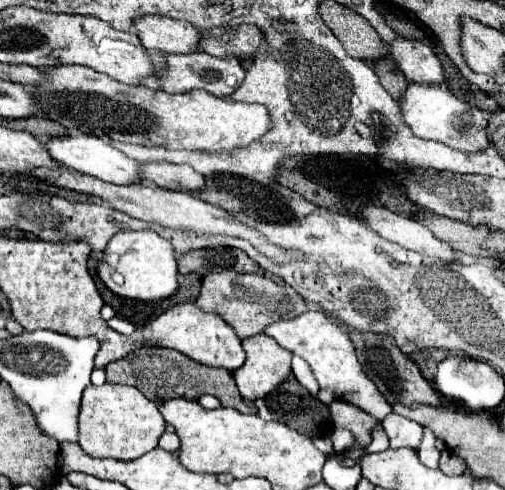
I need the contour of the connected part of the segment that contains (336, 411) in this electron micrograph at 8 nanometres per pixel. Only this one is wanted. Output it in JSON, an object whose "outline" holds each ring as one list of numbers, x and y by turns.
{"outline":[[334,400,330,404,330,412,332,412,334,426,350,430,356,436,356,440,360,442,362,450,372,442,370,432,378,422,374,416,370,416,362,408,354,406,350,402,342,402,342,400]]}

